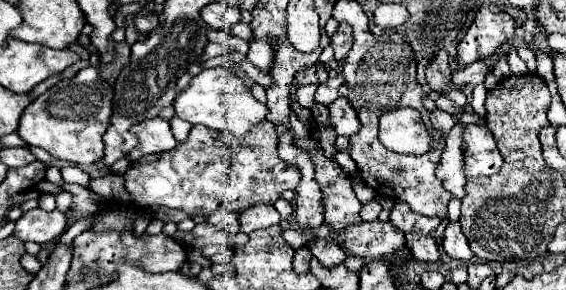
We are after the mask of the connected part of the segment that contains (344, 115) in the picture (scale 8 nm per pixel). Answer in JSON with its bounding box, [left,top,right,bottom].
[329,97,361,137]

